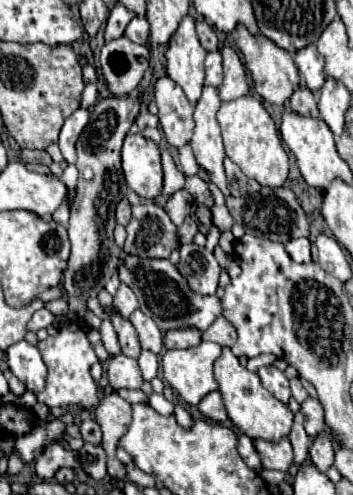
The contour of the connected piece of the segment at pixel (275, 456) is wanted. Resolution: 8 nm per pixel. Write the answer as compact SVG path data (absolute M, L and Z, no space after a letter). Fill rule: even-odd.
M283 436L283 440L279 440L279 442L267 442L267 440L255 438L253 446L255 446L265 470L287 472L289 466L293 464L293 448L291 448L287 436Z

